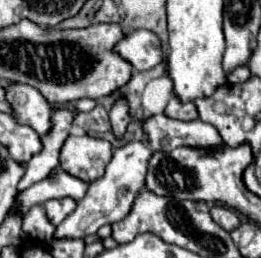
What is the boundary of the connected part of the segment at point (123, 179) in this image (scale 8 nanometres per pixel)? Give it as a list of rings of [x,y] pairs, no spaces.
[[[131,141],[125,147],[119,147],[109,161],[105,175],[93,183],[89,183],[87,195],[77,201],[77,209],[55,229],[55,239],[83,239],[91,233],[97,233],[105,223],[121,221],[135,201],[135,197],[143,191],[143,177],[147,175],[147,161],[151,159],[151,151],[147,145],[139,141]]]

